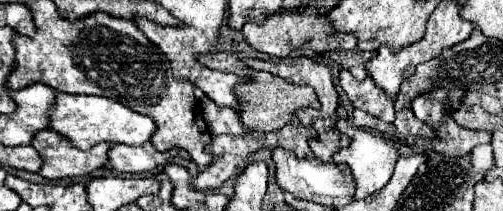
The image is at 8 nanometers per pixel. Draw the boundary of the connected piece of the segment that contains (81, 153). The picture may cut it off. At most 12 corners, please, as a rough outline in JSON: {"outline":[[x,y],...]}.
{"outline":[[43,130],[33,148],[49,180],[85,176],[105,166],[111,144],[79,150]]}

